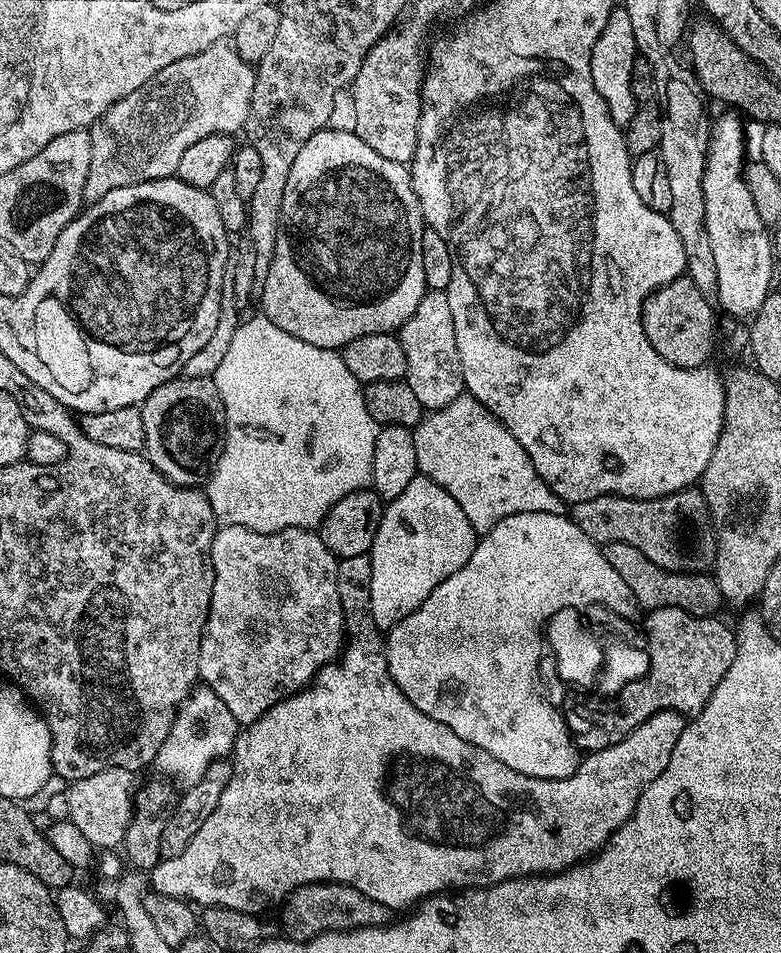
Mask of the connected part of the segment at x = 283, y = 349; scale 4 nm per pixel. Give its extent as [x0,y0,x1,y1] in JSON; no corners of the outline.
[206,314,378,532]

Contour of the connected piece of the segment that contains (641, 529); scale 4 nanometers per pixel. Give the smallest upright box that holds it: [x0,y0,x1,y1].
[570,486,716,574]

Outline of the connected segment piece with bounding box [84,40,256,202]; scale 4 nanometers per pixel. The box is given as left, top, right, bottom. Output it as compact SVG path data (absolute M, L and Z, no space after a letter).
M228 40L214 42L214 46L206 46L204 52L194 54L190 58L182 58L178 62L170 62L170 66L158 70L158 74L154 74L154 78L150 78L145 84L138 86L138 90L134 90L134 94L126 94L126 98L114 102L114 106L110 106L110 110L106 110L106 114L98 117L95 124L92 125L90 129L92 138L90 142L90 174L86 178L85 201L95 202L100 200L106 194L110 194L110 190L121 188L122 186L134 186L142 182L150 182L151 180L166 180L175 177L178 170L178 158L182 158L182 154L186 154L186 149L189 146L194 146L194 142L202 142L202 138L210 138L211 136L226 136L236 134L236 131L239 133L248 120L250 98L254 94L255 81L255 67L246 63L236 52L235 43Z

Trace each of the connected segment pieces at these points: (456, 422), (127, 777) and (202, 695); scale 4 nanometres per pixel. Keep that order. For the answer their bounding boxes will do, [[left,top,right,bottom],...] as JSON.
[[412,395,566,534],[67,768,134,850],[155,686,237,789]]

